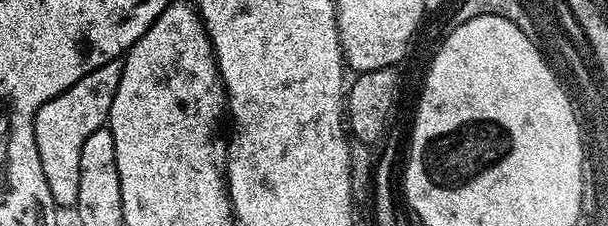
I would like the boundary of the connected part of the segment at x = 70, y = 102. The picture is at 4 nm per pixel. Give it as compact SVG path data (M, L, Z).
M117 57L96 71L88 71L84 79L72 83L68 91L48 99L32 119L32 135L36 139L36 151L52 191L52 199L59 206L77 202L80 183L80 150L92 131L103 128L110 120L112 99L116 99L116 87L120 87L123 58Z

